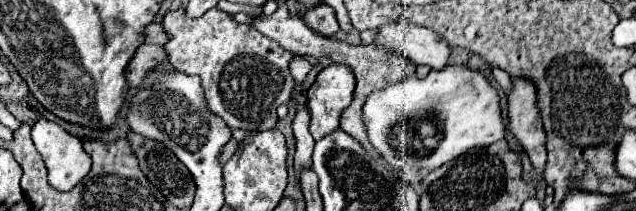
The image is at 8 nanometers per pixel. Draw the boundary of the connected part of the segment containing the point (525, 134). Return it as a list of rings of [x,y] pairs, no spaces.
[[[516,79],[508,97],[508,119],[510,131],[522,145],[536,173],[546,169],[546,133],[542,127],[540,113],[536,109],[536,87],[530,81]]]

